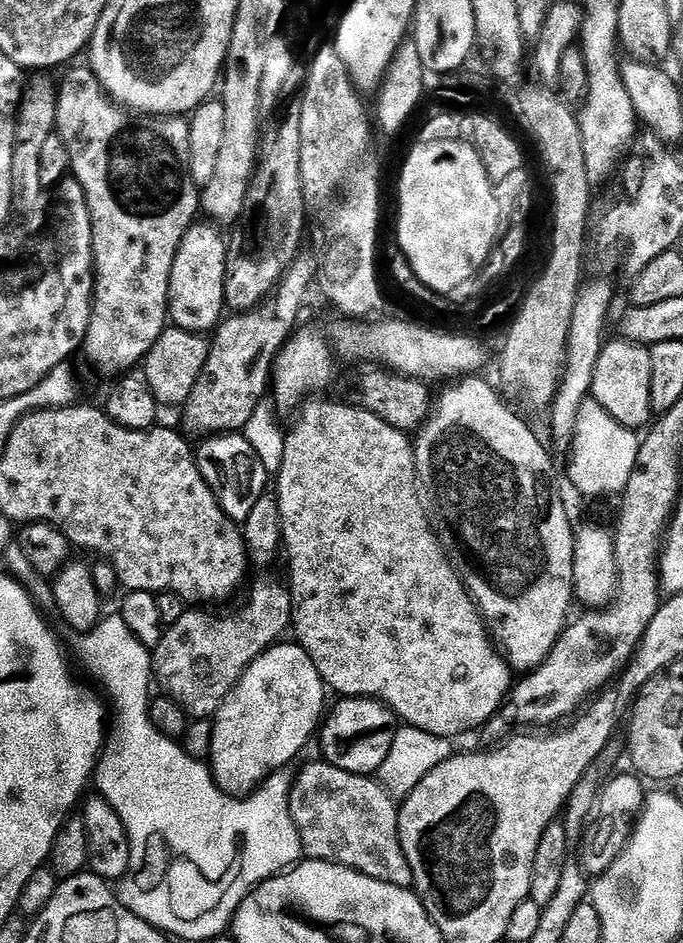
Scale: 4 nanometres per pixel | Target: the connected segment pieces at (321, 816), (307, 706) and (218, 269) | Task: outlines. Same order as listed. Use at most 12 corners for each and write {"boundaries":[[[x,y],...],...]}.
{"boundaries":[[[308,764],[288,810],[309,860],[412,888],[397,801]],[[277,642],[214,717],[216,785],[245,797],[317,735],[326,685]],[[186,230],[170,270],[169,321],[211,333],[225,315],[225,233]]]}

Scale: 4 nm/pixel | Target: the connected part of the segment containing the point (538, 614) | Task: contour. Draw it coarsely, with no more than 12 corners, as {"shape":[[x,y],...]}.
{"shape":[[479,375],[414,436],[428,525],[509,669],[574,605],[549,449]]}

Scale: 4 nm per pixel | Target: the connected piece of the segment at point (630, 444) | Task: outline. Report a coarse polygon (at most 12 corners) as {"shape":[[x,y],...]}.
{"shape":[[591,398],[578,410],[568,476],[615,497],[637,471],[641,437]]}

